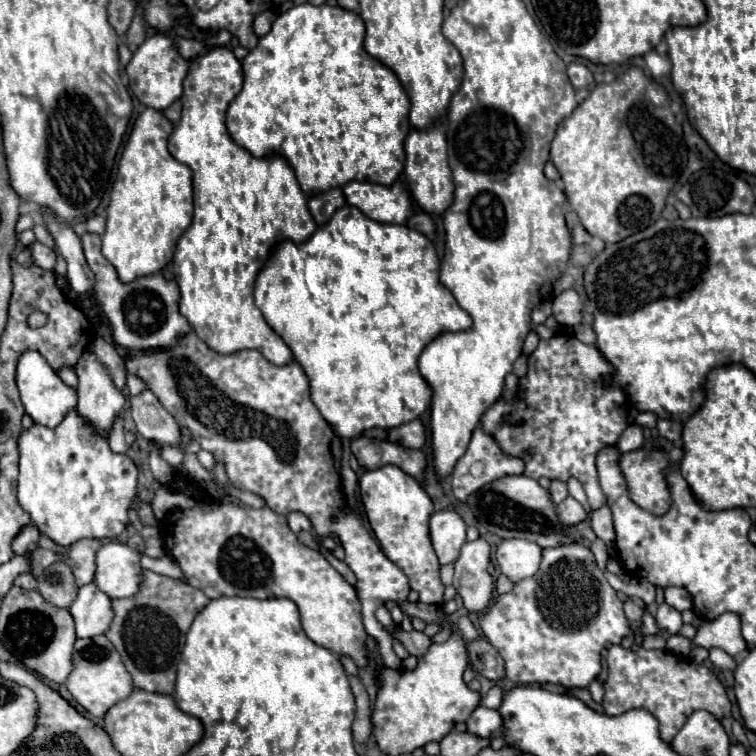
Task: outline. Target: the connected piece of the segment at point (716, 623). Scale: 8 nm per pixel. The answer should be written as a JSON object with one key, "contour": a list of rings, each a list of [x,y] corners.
{"contour":[[[724,612],[712,622],[702,622],[696,628],[692,646],[702,648],[722,648],[732,656],[742,656],[746,652],[746,642],[742,640],[740,616],[736,612]]]}

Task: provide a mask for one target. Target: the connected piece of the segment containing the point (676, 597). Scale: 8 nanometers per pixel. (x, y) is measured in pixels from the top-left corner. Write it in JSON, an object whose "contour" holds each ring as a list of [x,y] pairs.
{"contour":[[[668,586],[664,588],[664,602],[670,604],[672,608],[676,608],[678,612],[690,610],[692,608],[692,596],[688,590],[678,588],[678,586]]]}

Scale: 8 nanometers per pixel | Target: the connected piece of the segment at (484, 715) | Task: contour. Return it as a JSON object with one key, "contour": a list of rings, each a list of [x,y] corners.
{"contour":[[[478,706],[466,724],[468,724],[468,732],[488,738],[488,736],[492,736],[492,732],[496,732],[502,726],[502,716],[498,710]]]}

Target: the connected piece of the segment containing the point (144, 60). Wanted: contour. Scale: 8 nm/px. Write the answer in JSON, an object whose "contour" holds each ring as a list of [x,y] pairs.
{"contour":[[[166,34],[150,36],[136,50],[130,64],[126,66],[126,74],[130,78],[130,90],[134,92],[134,96],[142,104],[152,106],[156,110],[166,110],[174,100],[178,100],[182,96],[182,82],[184,82],[184,76],[188,74],[188,70],[190,70],[190,62],[180,56],[176,42]]]}

